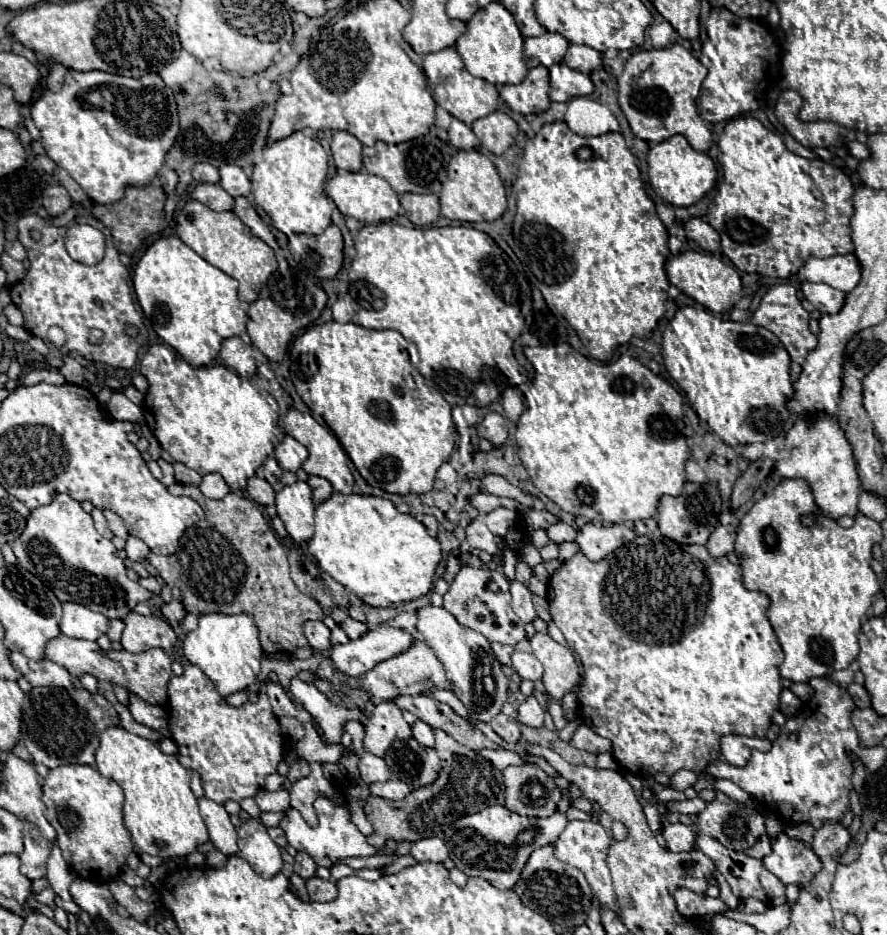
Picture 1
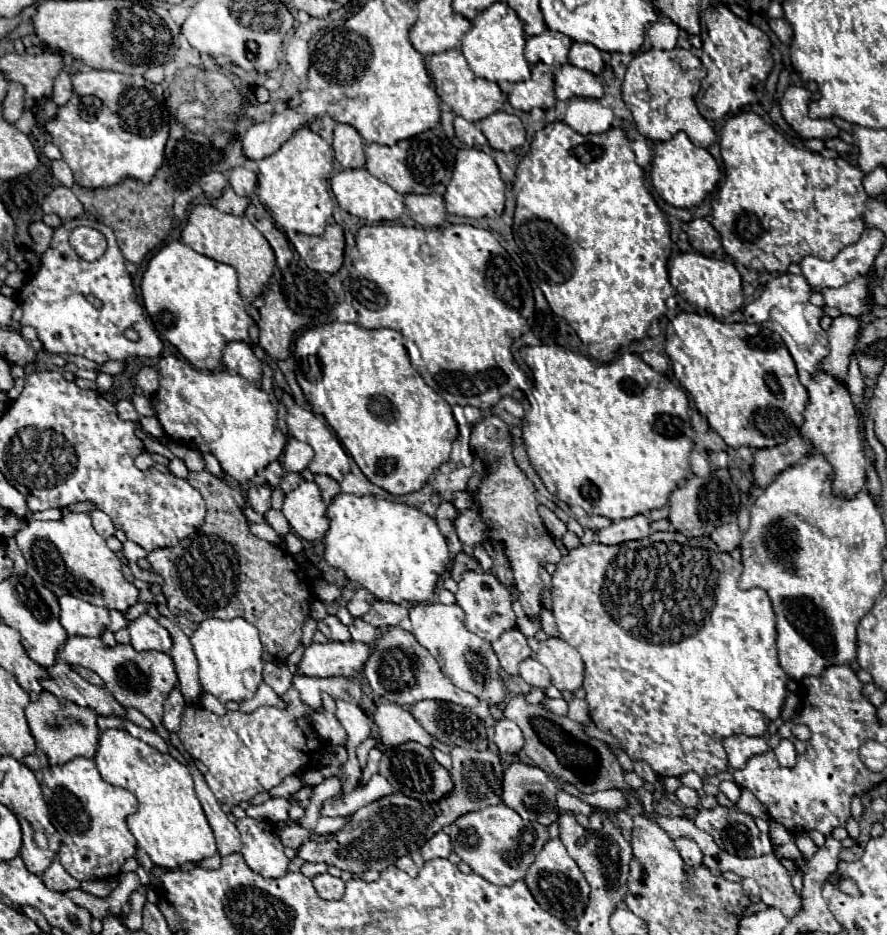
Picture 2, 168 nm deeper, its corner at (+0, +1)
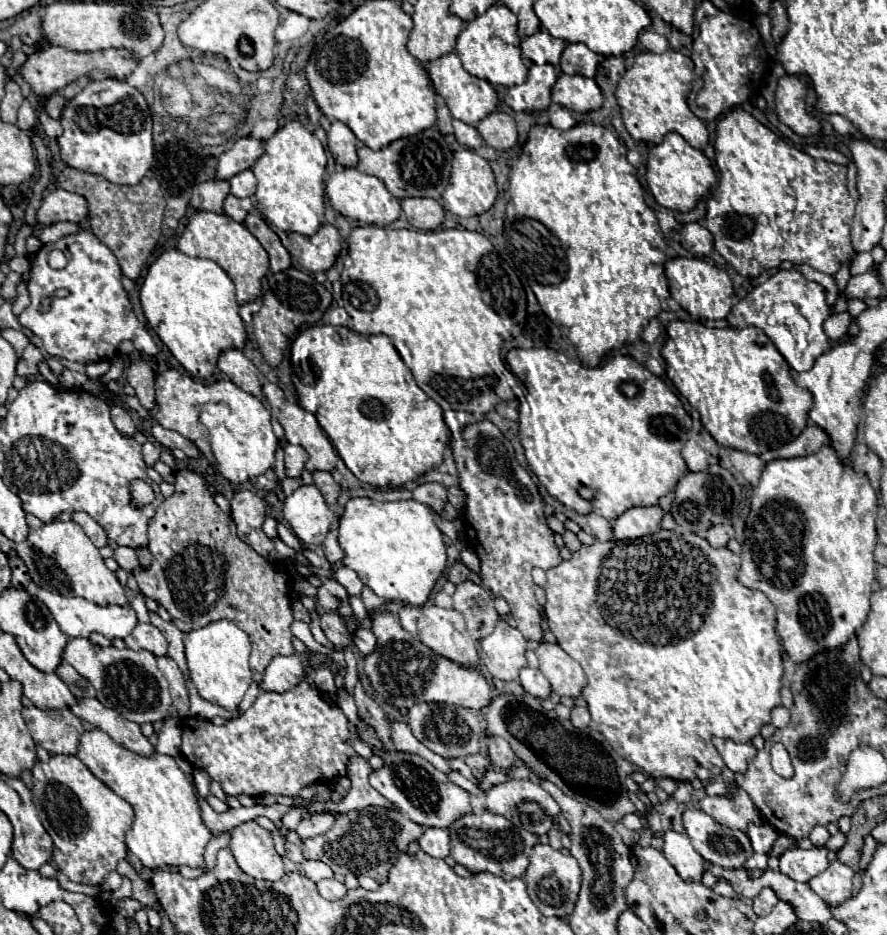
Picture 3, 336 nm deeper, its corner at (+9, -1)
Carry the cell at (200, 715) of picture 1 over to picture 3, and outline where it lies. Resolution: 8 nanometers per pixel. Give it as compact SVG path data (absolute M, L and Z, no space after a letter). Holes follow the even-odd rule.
M304 680L296 688L282 694L262 692L242 716L228 720L228 724L222 726L216 726L210 720L184 718L180 752L194 768L204 770L210 780L220 782L226 796L296 796L298 790L310 782L330 782L338 776L346 776L346 762L356 754L348 744L344 744L346 738L352 738L352 734L348 730L344 712L340 708L330 708L324 702L322 692L310 688L310 684Z

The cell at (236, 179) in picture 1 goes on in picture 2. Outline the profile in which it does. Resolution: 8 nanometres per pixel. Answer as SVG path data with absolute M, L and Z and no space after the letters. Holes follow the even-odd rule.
M233 168L229 174L229 184L239 196L251 196L257 190L257 174L247 168Z

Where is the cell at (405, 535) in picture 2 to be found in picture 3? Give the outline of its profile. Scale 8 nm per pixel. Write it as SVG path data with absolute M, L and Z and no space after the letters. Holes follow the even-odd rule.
M350 498L338 522L338 542L344 550L342 564L358 574L364 586L372 588L384 600L396 600L406 604L424 604L444 572L446 566L446 544L440 528L434 524L430 508L416 500L400 502L378 502L370 498Z

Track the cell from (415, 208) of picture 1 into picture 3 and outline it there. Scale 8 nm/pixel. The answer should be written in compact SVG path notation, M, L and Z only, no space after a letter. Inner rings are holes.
M404 198L402 210L418 230L436 230L444 222L444 208L434 198Z

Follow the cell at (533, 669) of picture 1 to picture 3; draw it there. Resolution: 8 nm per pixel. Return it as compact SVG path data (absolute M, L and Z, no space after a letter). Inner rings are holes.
M530 666L520 670L520 680L518 682L528 694L532 694L536 698L548 698L550 692L552 692L550 682L544 678L544 674L540 670L530 668Z

